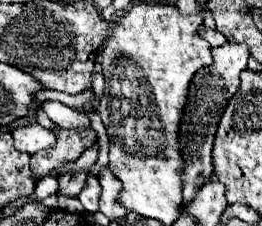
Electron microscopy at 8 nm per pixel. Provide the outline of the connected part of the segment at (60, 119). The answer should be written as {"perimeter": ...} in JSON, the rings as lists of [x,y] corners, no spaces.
{"perimeter":[[[46,100],[42,104],[42,110],[48,114],[48,118],[52,122],[58,122],[60,126],[88,126],[88,118],[86,114],[66,106],[66,104],[60,104],[60,102],[52,102],[52,100]]]}

